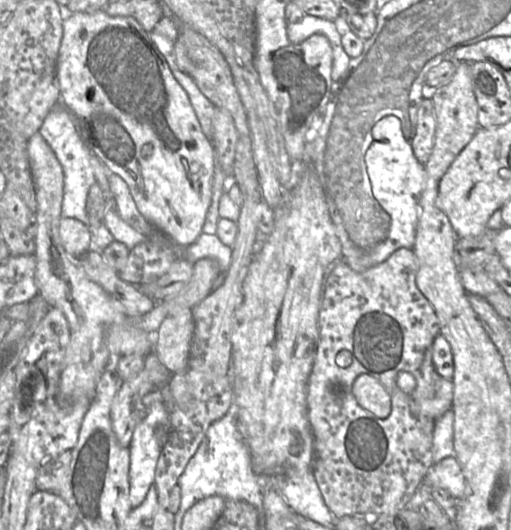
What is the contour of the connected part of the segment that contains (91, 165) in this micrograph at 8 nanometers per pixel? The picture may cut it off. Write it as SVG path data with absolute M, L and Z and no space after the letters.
M61 97L55 106L46 115L38 132L54 151L64 173L64 194L61 209L62 218L73 218L80 220L86 225L90 219L86 211L86 199L90 188L95 183L100 185L103 192L104 202L108 205L114 199L109 180L103 172L103 166L99 159L87 148L80 137L78 124L72 121L71 114L60 105Z

